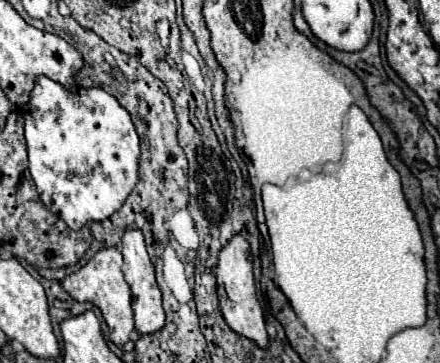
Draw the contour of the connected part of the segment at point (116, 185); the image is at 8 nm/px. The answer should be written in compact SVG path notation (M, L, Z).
M37 77L29 103L25 103L25 139L29 171L43 205L79 231L89 221L105 221L121 209L139 181L139 135L129 111L101 87L65 89L49 77Z

